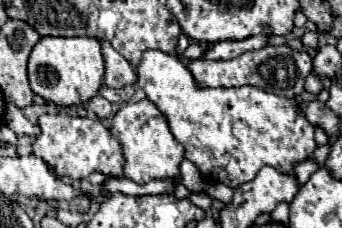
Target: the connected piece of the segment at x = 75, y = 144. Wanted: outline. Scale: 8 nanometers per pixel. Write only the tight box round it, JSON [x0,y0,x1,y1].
[33,114,125,180]

